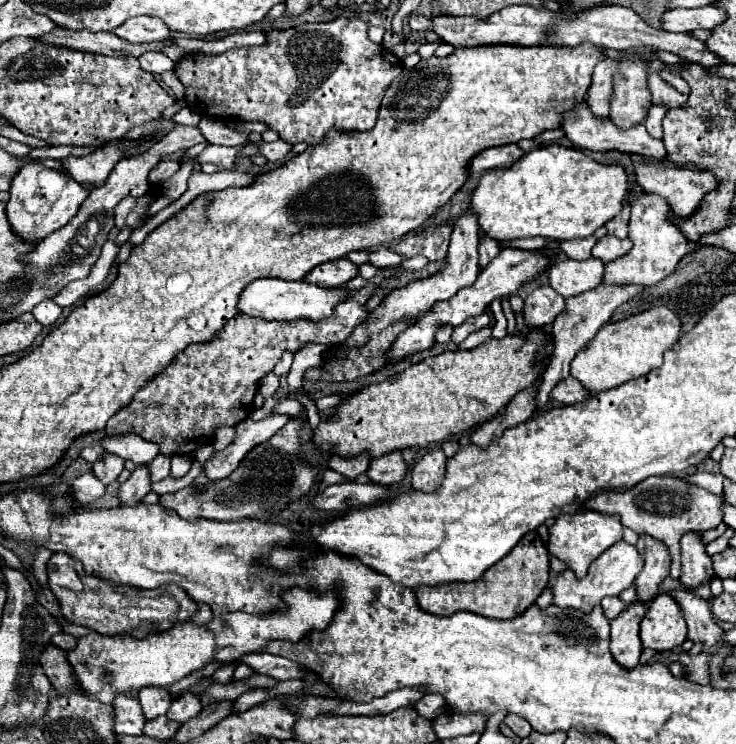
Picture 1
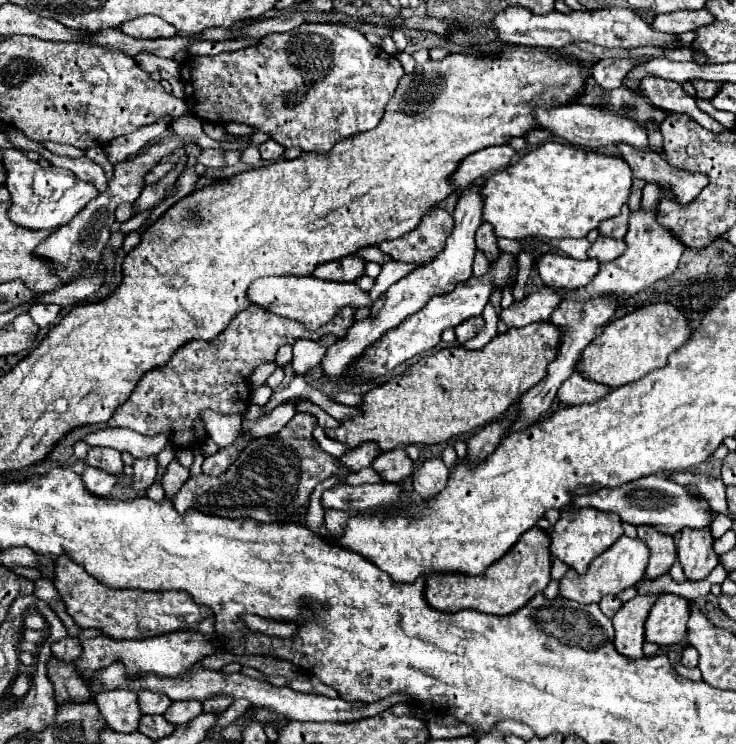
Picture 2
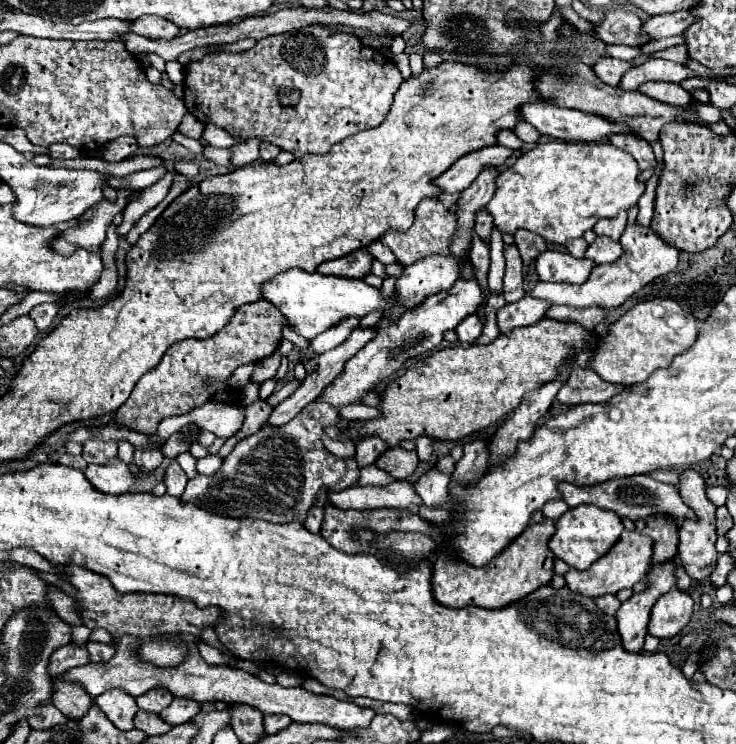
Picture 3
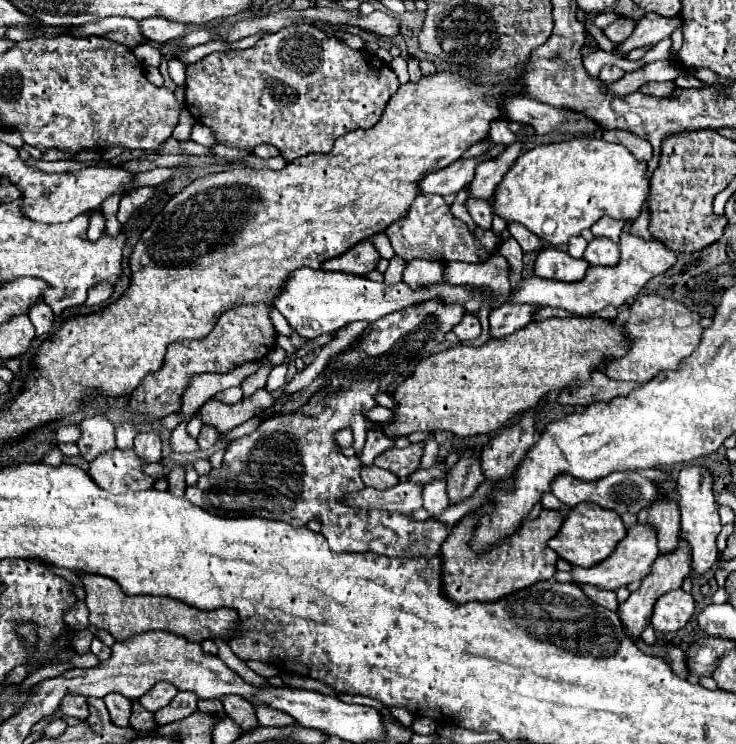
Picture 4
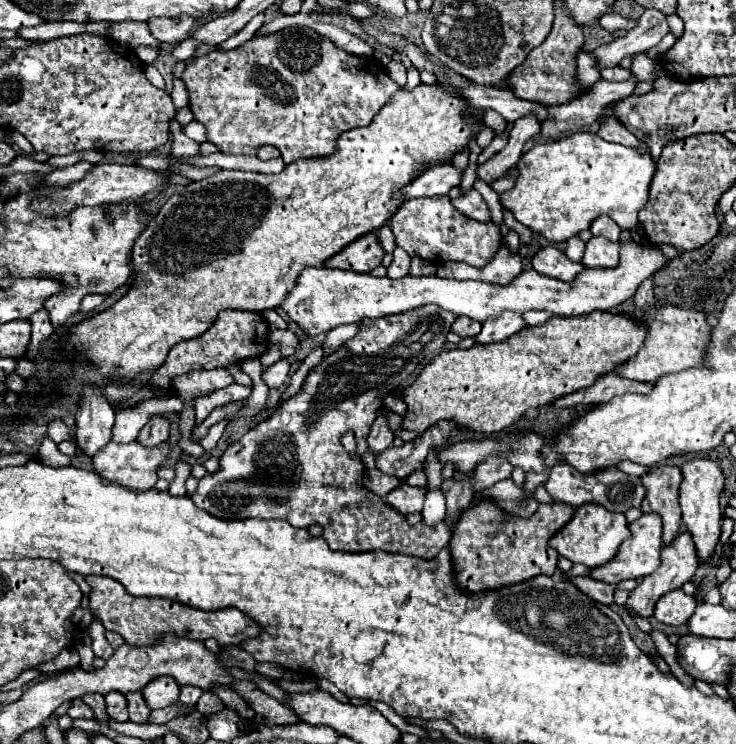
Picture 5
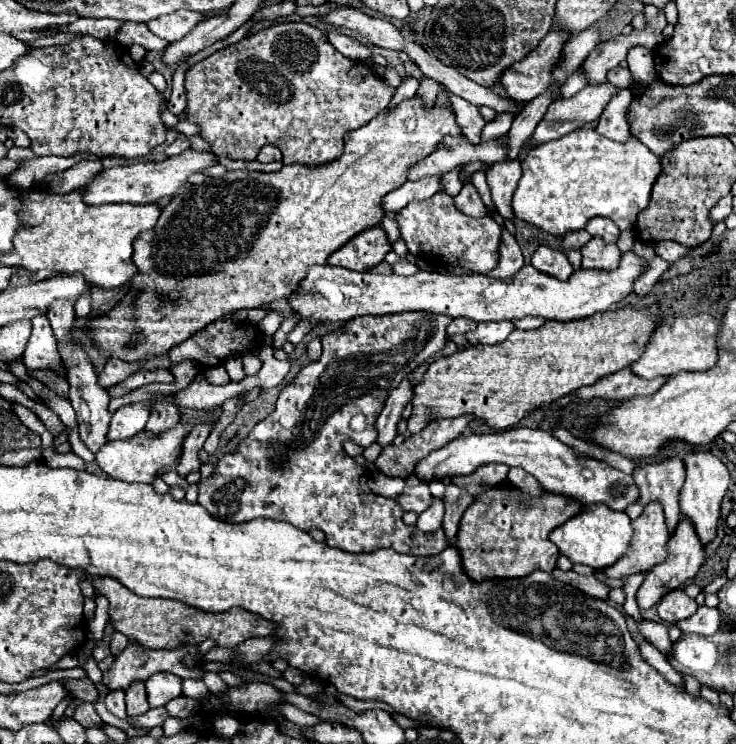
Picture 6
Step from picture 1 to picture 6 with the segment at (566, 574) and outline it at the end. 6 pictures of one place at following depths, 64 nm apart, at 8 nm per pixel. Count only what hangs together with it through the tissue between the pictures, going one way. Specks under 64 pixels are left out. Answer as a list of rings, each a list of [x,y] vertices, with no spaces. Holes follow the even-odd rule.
[[[648,504],[644,512],[632,520],[632,528],[634,536],[628,552],[612,566],[602,568],[608,578],[626,578],[630,574],[650,572],[666,560],[666,542],[670,540],[670,532],[666,528],[660,504]]]

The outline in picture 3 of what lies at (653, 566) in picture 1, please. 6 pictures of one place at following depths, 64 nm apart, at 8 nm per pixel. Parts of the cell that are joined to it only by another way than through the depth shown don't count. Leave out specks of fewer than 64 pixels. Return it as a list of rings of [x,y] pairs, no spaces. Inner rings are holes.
[[[654,516],[636,522],[636,530],[654,540],[652,564],[674,560],[678,552],[678,526],[664,516]]]

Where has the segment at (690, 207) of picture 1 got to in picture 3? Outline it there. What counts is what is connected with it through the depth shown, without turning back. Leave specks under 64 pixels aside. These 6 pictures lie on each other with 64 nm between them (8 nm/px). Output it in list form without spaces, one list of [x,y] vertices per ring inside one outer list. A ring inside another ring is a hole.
[[[628,134],[628,136],[610,136],[610,144],[628,152],[638,162],[640,170],[648,170],[648,168],[658,166],[658,160],[646,140],[638,140],[636,136]]]

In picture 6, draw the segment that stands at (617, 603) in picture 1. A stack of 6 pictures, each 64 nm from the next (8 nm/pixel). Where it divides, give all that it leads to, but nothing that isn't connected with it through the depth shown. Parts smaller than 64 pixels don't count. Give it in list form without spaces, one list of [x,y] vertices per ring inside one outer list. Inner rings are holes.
[[[556,568],[556,570],[552,572],[552,576],[554,576],[556,580],[560,580],[560,582],[566,582],[566,584],[570,584],[570,586],[582,590],[582,592],[588,594],[588,596],[596,596],[598,600],[608,600],[610,586],[606,586],[606,584],[604,584],[602,580],[598,580],[594,574],[592,574],[592,576],[580,576],[580,574],[572,572],[572,570],[570,570],[570,572],[564,572],[564,570]]]

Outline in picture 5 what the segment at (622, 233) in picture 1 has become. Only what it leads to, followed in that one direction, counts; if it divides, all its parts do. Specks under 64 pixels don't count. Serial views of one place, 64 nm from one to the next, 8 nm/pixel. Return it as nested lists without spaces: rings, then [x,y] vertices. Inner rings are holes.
[[[600,216],[600,218],[594,220],[594,224],[590,226],[590,232],[592,232],[594,236],[604,236],[604,238],[608,238],[610,242],[618,242],[622,230],[620,230],[618,224],[614,224],[614,220],[610,220],[608,216]]]

